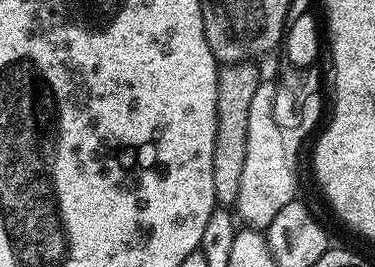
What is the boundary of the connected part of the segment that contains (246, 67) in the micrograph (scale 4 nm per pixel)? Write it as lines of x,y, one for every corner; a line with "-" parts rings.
231,64
223,66
218,73
218,128
212,153
212,189
214,202
222,209
233,208
238,202
240,177
248,157
248,109
252,109
252,96
260,82
256,68
249,64

